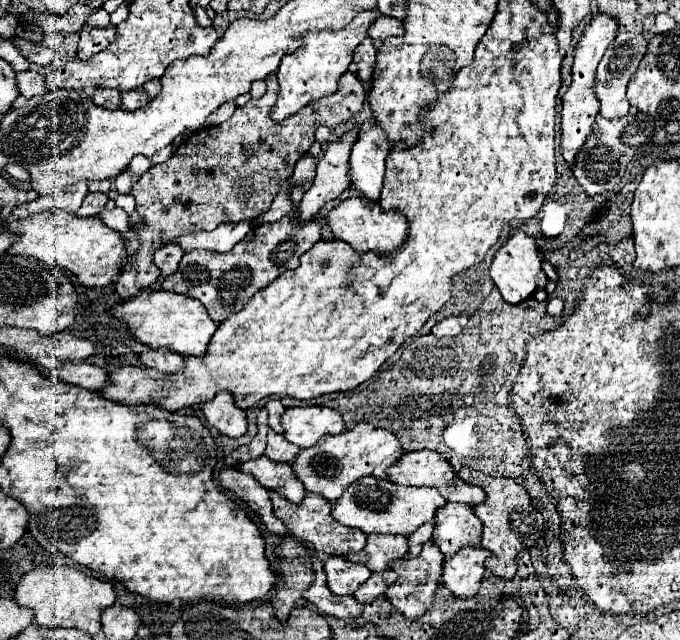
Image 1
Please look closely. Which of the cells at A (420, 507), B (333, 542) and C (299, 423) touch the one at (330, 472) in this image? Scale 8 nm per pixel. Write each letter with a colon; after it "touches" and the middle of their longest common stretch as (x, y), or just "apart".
A: touches (358, 480)
B: touches (320, 496)
C: touches (322, 436)

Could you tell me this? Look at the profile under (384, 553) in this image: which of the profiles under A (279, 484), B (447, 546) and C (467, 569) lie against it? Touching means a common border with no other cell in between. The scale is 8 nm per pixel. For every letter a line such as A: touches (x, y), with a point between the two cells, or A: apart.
A: apart
B: apart
C: apart

